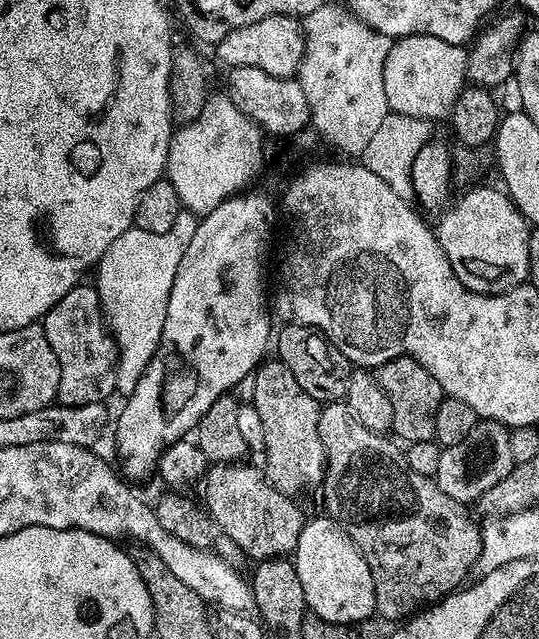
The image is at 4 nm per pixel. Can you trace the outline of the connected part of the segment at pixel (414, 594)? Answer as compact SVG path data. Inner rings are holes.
M339 402L339 404L324 403L322 405L319 413L319 433L321 434L321 442L325 446L325 454L327 455L327 471L323 474L323 483L321 485L323 500L327 503L325 512L332 520L339 521L339 525L349 533L353 538L353 542L361 550L365 562L369 562L369 570L373 574L373 586L375 587L376 613L388 622L394 622L394 620L399 619L399 621L402 621L404 618L418 613L424 606L430 606L434 604L436 600L442 600L443 597L449 595L450 592L456 591L456 589L464 583L463 578L467 572L470 573L470 570L474 567L475 560L482 546L480 525L478 523L475 525L474 522L471 521L470 514L463 509L466 507L464 507L460 501L449 498L449 494L442 492L432 477L426 476L425 474L417 474L417 470L413 470L409 466L404 449L400 447L394 439L388 438L384 433L369 430L355 416L346 402Z

